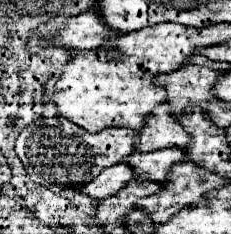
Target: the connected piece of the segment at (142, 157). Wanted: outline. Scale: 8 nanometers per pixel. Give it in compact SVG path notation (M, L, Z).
M159 149L153 153L131 153L125 161L129 165L137 165L137 177L149 181L165 181L171 167L187 159L183 149Z

